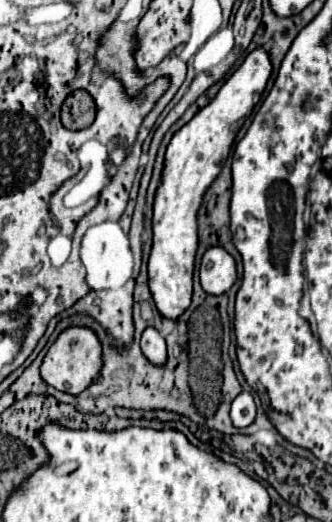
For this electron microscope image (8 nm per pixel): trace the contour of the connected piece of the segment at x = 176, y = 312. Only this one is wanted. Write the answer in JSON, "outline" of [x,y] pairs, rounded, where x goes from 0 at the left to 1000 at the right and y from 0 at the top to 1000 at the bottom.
{"outline":[[[789,92],[759,96],[723,130],[669,161],[645,192],[614,203],[566,238],[554,238],[512,268],[494,299],[488,345],[464,379],[464,467],[446,502],[446,544],[470,590],[494,609],[530,613],[578,571],[578,517],[596,475],[596,402],[614,368],[657,341],[669,310],[687,303],[693,284],[735,230],[759,218],[765,199],[789,188],[801,157],[819,142],[807,100]]]}

